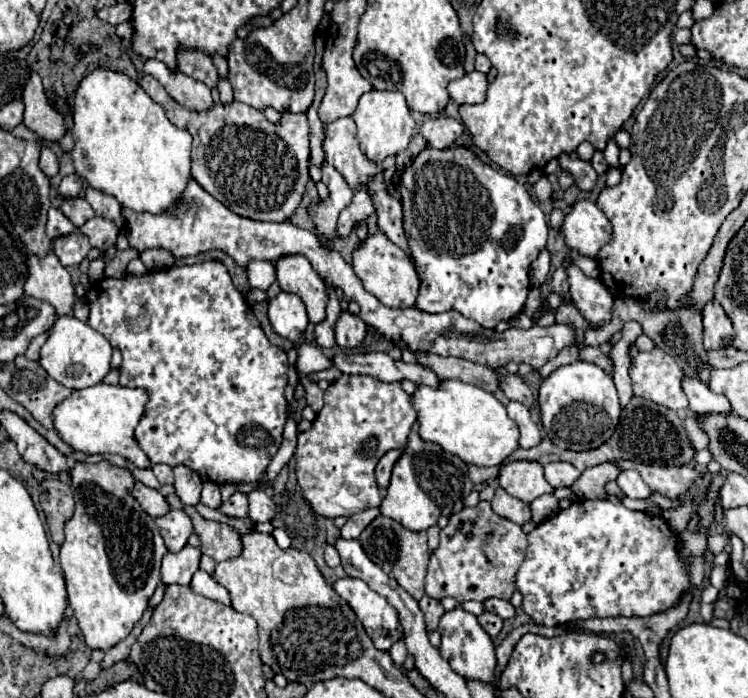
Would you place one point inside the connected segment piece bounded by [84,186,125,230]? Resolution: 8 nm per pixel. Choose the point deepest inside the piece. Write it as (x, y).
(103, 205)

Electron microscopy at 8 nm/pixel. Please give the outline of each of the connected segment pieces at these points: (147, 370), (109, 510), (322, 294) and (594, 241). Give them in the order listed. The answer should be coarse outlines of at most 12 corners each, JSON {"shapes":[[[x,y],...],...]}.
{"shapes":[[[220,261],[90,285],[150,463],[254,483],[286,351]],[[106,461],[70,471],[60,567],[86,645],[128,637],[166,545]],[[304,255],[274,261],[282,291],[298,295],[312,323],[326,313],[326,285]],[[588,199],[570,207],[566,245],[586,257],[608,243],[608,217]]]}

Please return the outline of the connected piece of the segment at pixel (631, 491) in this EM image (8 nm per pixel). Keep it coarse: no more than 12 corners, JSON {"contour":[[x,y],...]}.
{"contour":[[634,469],[622,471],[616,483],[630,499],[646,499],[652,491]]}

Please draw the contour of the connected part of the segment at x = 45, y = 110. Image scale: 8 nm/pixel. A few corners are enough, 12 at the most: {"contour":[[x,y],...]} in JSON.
{"contour":[[34,71],[24,87],[24,125],[54,143],[68,125]]}

